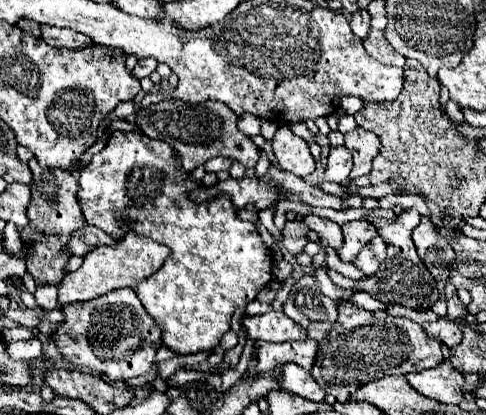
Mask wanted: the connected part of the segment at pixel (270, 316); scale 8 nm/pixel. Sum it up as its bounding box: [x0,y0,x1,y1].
[244,311,306,343]

